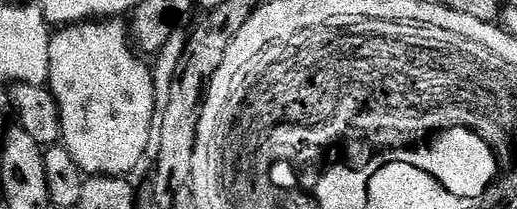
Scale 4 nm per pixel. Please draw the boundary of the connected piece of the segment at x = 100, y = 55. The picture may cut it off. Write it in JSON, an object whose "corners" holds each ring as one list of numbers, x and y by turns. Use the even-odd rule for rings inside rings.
{"corners":[[102,19,97,23,79,23,74,26,62,27,50,38,50,80,48,90,58,105,59,123,61,125,60,141,67,153,70,153,74,160,75,167,79,174,87,178,125,178,138,164,146,157,146,148,151,148,154,115,154,75,151,66,141,65,134,58,135,50,132,48,131,38,128,36,127,26,118,19]]}

